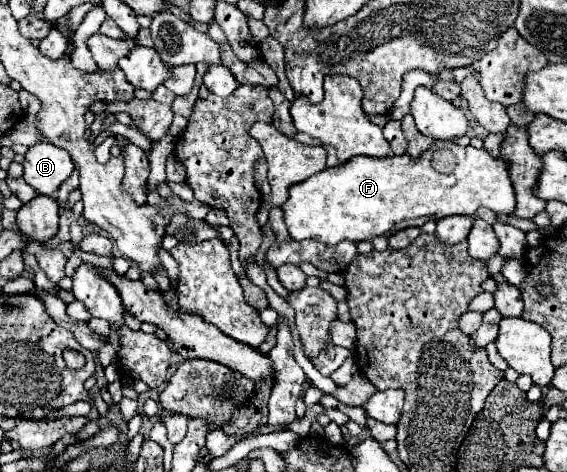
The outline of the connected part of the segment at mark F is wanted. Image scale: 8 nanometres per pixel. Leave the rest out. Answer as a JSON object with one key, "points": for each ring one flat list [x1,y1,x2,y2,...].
{"points":[[451,141,433,143,421,157,411,155,391,155,383,159,371,157,351,157,349,161,323,169,315,177,293,185,289,189,289,199,281,207,285,213,285,225,293,239,315,239,327,245,339,241,363,241,377,235,391,235,407,227,421,227,427,221,439,221,449,215,475,215,479,207,491,209,495,215,511,215,515,211,515,191,509,179,509,163,499,155,493,157,485,149,459,147]]}

